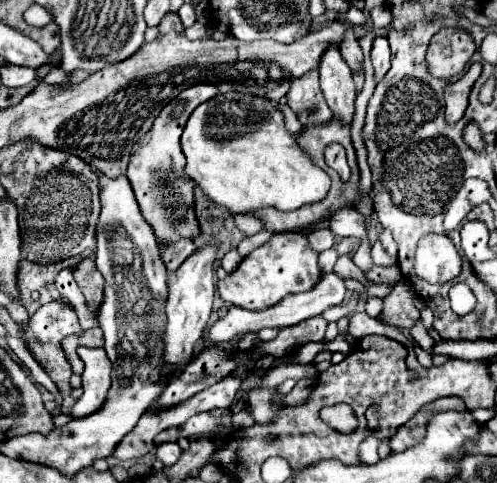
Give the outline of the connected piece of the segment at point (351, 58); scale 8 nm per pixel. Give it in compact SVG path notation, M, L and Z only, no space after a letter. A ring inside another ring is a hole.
M346 33L346 41L340 45L340 51L352 71L362 69L362 49L360 49L354 33Z

